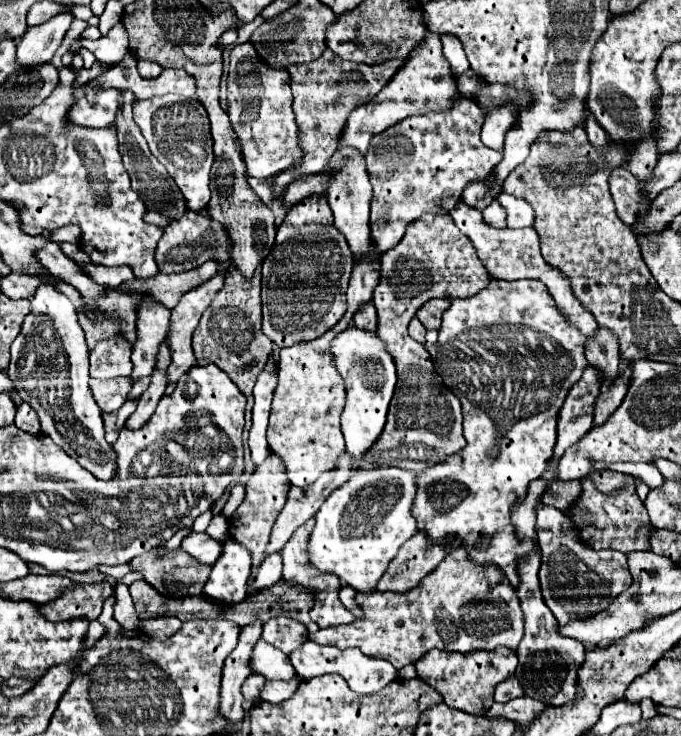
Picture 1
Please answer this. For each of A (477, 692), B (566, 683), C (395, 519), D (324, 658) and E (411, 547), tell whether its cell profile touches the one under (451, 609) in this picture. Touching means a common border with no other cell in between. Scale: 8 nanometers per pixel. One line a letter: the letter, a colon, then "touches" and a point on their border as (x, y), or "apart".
A: touches (466, 652)
B: touches (522, 618)
C: touches (365, 592)
D: touches (357, 648)
E: touches (419, 581)

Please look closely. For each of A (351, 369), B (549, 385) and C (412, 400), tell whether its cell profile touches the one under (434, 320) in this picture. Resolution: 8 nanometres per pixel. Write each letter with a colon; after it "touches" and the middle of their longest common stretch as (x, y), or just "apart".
A: apart
B: touches (442, 315)
C: touches (430, 300)

